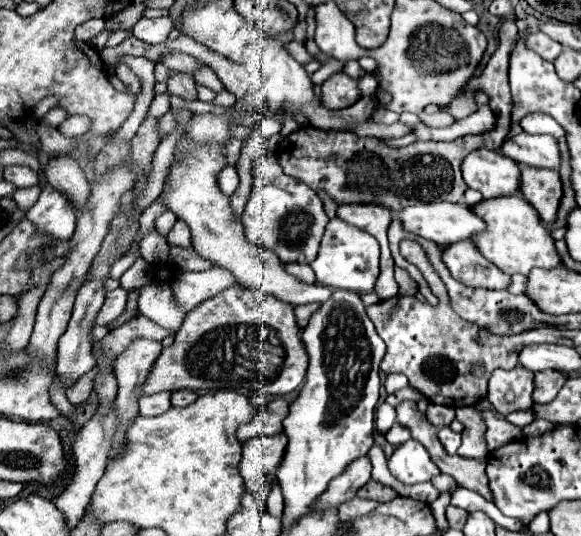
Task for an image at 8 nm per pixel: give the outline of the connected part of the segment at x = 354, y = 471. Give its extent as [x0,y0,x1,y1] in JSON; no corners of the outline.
[320,456,372,508]

